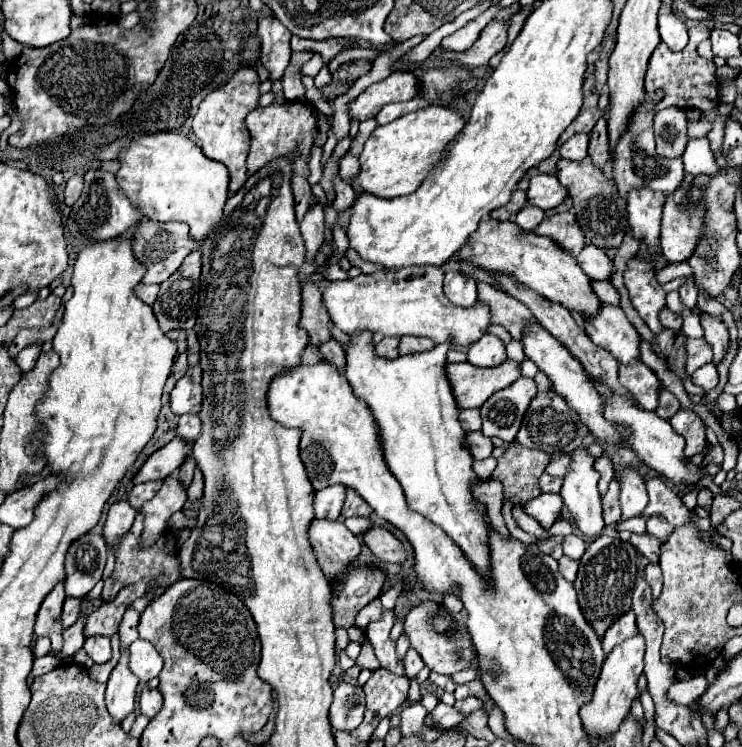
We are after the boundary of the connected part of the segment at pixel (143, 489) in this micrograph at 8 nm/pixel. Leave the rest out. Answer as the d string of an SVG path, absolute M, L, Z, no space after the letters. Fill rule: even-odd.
M144 482L144 484L134 486L134 488L132 488L132 492L130 492L130 496L128 496L130 506L132 506L132 508L136 508L136 510L140 512L142 504L144 504L144 502L148 502L148 500L152 500L152 498L154 498L154 494L160 490L160 486L162 486L162 482Z

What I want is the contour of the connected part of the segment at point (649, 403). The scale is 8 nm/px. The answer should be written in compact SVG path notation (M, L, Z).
M634 362L632 366L620 366L618 380L634 396L634 400L640 408L644 408L644 410L658 408L660 380L646 364Z

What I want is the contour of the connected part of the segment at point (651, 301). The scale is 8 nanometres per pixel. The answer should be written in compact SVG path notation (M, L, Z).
M630 260L624 272L624 284L640 318L654 334L660 334L662 326L658 322L658 314L666 306L666 294L654 278L654 266L644 260Z

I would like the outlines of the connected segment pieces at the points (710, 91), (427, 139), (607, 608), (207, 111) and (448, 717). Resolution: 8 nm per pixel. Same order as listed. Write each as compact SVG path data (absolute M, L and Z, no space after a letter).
M698 24L694 28L688 30L690 32L690 42L684 50L680 52L670 52L668 46L664 42L660 42L656 46L656 50L652 52L650 56L650 62L648 62L648 70L646 70L646 94L652 96L656 94L658 90L662 90L662 100L654 104L652 112L658 114L660 110L668 108L668 106L680 106L680 108L698 108L702 110L702 118L704 120L714 120L714 126L708 134L708 140L710 140L710 146L712 146L712 152L718 154L722 150L722 138L724 138L724 122L726 118L724 116L718 116L716 114L716 104L718 104L718 82L716 82L716 76L714 76L714 64L706 58L702 58L696 48L698 44L710 36L708 28L704 24Z
M430 106L410 112L390 124L378 126L366 140L358 156L360 174L350 182L358 192L370 192L380 198L396 198L414 192L428 170L436 164L440 152L464 128L464 118L452 108Z
M600 536L586 548L584 556L580 558L580 570L574 582L578 592L578 604L586 622L594 628L598 638L624 614L630 610L630 596L634 590L634 580L638 572L638 558L636 548L630 542L622 542L620 538Z
M242 68L240 72L234 74L230 82L216 88L200 102L198 112L192 120L192 130L200 140L202 152L212 160L222 162L230 170L230 192L236 192L242 186L242 182L248 178L246 156L250 146L250 134L244 124L244 118L258 106L258 98L260 92L258 92L256 72L252 68Z
M438 702L438 706L428 714L440 728L452 728L456 726L456 722L460 722L460 718L464 718L466 714L460 714L454 710L454 706L446 706L442 702Z

